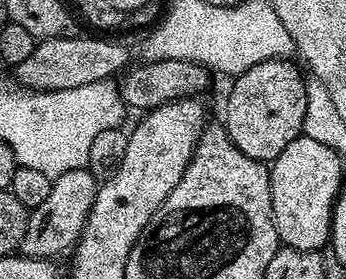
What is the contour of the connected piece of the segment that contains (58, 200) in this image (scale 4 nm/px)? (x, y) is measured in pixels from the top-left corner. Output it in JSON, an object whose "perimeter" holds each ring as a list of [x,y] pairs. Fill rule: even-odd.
{"perimeter":[[[69,169],[52,183],[52,195],[40,203],[40,207],[30,210],[28,231],[24,231],[24,239],[20,250],[24,257],[57,258],[57,253],[73,250],[78,243],[84,223],[92,211],[92,203],[98,194],[99,182],[90,174],[90,170]]]}

